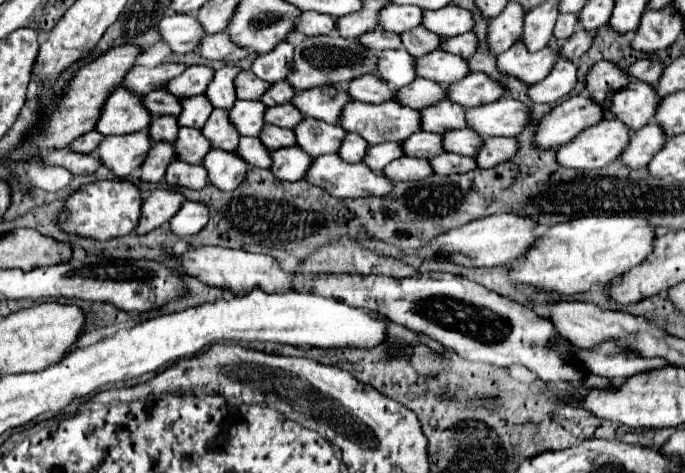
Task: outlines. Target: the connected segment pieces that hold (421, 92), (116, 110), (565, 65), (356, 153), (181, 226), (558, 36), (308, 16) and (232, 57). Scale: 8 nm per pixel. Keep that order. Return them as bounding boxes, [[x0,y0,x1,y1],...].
[[396,77,444,109],[94,89,152,137],[528,59,576,103],[338,133,368,163],[170,201,208,237],[552,15,576,41],[294,13,334,37],[198,33,248,61]]

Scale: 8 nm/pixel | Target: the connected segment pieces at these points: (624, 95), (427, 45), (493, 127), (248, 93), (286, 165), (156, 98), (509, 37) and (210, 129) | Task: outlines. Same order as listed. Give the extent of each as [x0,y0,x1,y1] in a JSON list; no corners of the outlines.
[[608,81,660,131],[400,27,440,57],[466,97,530,137],[234,69,268,99],[270,147,312,181],[140,89,180,117],[486,1,524,55],[202,109,240,151]]

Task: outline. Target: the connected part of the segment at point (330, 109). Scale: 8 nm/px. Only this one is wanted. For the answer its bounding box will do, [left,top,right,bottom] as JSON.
[290,85,350,125]

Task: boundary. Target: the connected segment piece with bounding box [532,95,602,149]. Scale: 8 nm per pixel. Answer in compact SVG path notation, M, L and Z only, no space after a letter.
M586 95L570 97L558 105L554 105L540 121L534 131L532 143L538 149L554 149L560 147L580 129L586 129L588 125L594 125L596 121L602 121L602 109Z

